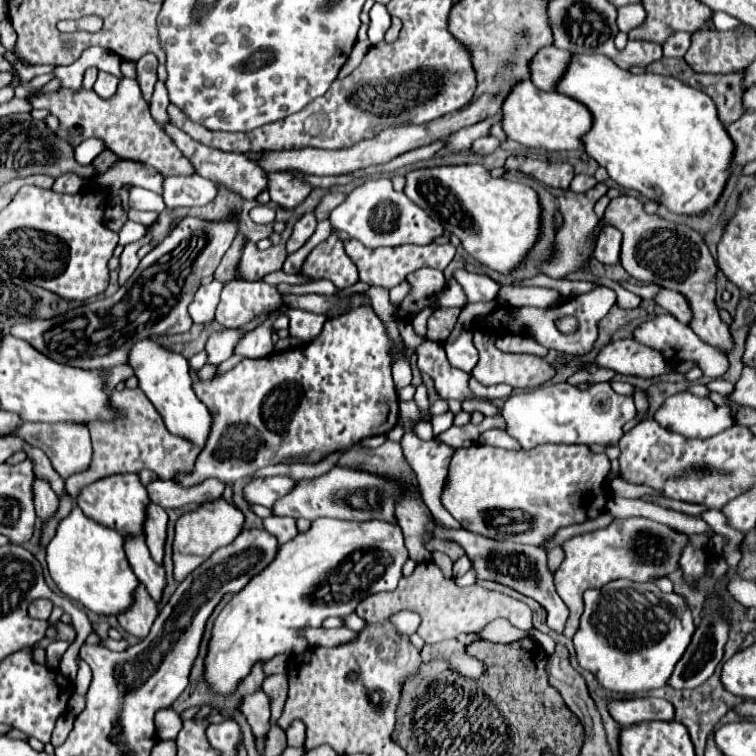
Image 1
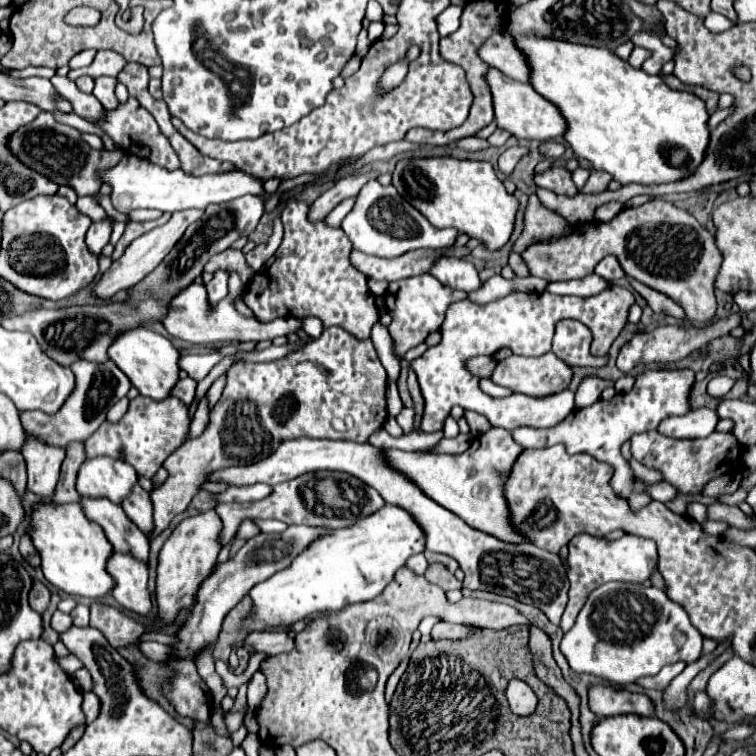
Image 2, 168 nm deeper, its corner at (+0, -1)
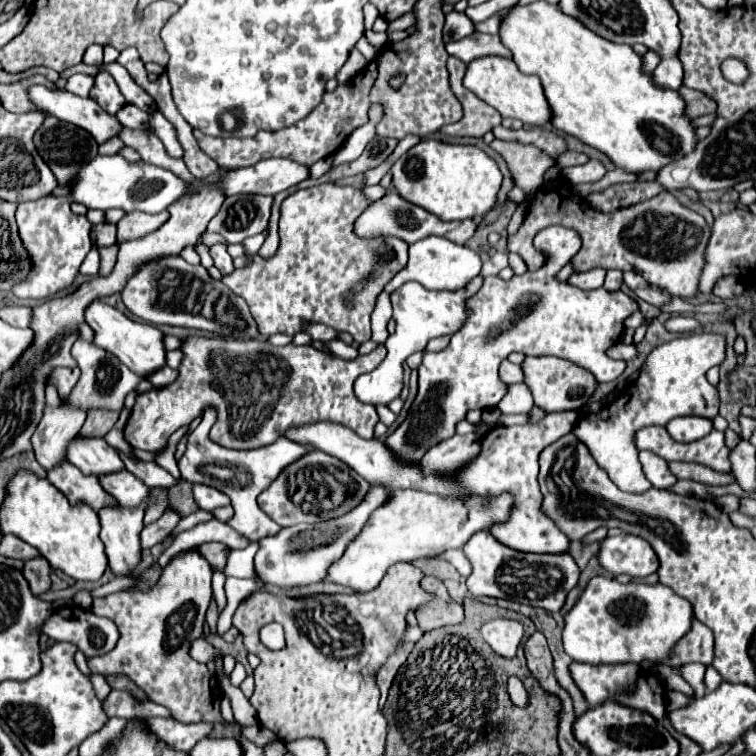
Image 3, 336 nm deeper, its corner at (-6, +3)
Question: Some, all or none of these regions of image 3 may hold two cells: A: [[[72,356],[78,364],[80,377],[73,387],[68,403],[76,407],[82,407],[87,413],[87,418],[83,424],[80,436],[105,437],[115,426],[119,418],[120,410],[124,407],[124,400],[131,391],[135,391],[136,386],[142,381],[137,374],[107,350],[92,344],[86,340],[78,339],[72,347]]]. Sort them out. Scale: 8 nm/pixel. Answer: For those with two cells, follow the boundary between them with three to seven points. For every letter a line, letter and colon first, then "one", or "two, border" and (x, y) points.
A: two, border (86, 411), (90, 408), (108, 408), (118, 411)

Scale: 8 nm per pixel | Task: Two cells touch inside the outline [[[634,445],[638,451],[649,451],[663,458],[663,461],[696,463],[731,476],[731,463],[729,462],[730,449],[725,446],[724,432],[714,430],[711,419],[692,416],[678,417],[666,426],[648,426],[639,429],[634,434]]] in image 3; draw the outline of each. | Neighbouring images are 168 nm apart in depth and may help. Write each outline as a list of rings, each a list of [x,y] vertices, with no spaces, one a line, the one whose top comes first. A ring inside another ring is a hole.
[[[692,416],[678,417],[670,421],[666,426],[667,433],[675,442],[694,442],[704,438],[714,430],[711,419]]]
[[[648,426],[639,429],[634,434],[634,445],[638,451],[649,451],[652,454],[657,454],[663,458],[663,461],[671,462],[685,462],[696,463],[713,470],[717,473],[724,473],[726,476],[731,476],[731,463],[729,462],[730,449],[725,446],[724,432],[718,430],[711,430],[707,436],[694,442],[682,443],[675,442],[667,433],[667,429],[661,426]]]

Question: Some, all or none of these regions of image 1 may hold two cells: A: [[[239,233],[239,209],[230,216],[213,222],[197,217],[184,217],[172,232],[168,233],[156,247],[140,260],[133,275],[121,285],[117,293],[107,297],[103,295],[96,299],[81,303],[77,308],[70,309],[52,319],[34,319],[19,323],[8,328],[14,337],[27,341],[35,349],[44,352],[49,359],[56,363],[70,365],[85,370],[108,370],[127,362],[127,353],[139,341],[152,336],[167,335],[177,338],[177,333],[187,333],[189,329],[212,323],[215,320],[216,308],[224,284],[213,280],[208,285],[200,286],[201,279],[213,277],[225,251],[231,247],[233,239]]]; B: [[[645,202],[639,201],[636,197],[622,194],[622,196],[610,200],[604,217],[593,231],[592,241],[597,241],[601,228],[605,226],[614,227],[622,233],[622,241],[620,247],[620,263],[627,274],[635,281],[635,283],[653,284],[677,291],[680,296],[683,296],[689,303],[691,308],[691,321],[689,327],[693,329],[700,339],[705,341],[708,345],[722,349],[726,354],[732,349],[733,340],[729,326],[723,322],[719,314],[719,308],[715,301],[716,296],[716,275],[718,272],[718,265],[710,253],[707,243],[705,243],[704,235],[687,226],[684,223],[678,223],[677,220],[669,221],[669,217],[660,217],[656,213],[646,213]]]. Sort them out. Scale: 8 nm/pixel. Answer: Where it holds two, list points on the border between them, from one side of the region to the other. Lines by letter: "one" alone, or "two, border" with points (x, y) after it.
A: two, border (199, 285), (194, 293), (193, 300), (187, 307), (189, 316), (195, 325)
B: one

